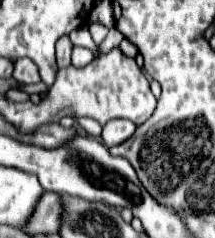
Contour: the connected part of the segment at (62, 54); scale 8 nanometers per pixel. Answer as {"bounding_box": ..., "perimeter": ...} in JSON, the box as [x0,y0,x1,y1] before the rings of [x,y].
{"bounding_box":[57,35,73,67],"perimeter":[[[67,35],[57,41],[57,65],[59,67],[69,67],[71,65],[71,49],[73,49],[73,45],[71,45]]]}

